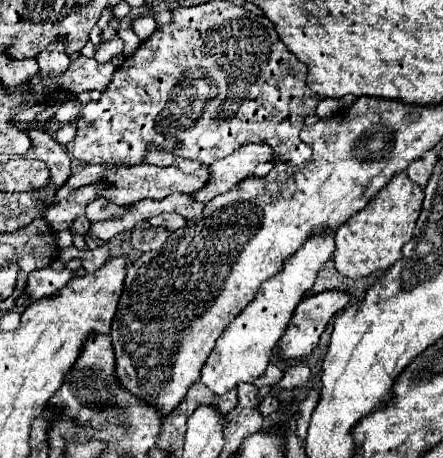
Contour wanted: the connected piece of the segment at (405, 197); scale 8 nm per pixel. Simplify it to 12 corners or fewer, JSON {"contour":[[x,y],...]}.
{"contour":[[405,172],[335,232],[335,268],[391,268],[411,240],[423,188]]}

